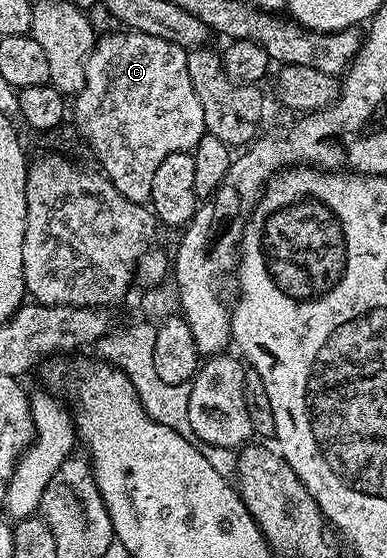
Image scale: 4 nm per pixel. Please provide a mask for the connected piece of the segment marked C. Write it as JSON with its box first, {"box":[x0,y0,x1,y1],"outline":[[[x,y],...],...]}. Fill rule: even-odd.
{"box":[74,29,206,204],"outline":[[[116,29],[109,35],[101,34],[96,40],[96,46],[92,48],[90,57],[86,63],[86,81],[83,89],[74,97],[76,103],[76,127],[80,130],[82,138],[88,142],[88,147],[92,150],[92,155],[97,159],[99,170],[126,197],[135,203],[147,204],[152,198],[154,189],[154,172],[157,171],[158,165],[170,157],[170,153],[193,152],[198,145],[198,141],[206,133],[204,130],[204,118],[202,117],[202,105],[198,102],[198,93],[194,93],[194,85],[190,82],[190,73],[188,72],[188,51],[178,46],[177,43],[162,41],[162,37],[150,37],[150,33],[138,33],[128,29]]]}

